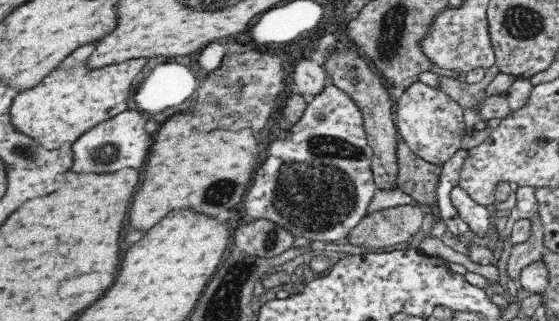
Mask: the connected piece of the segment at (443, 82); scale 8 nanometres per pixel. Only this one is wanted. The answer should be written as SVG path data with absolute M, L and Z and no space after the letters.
M496 66L485 73L482 81L476 84L467 84L460 82L451 76L444 76L437 74L438 88L453 98L458 104L462 106L475 107L480 101L484 103L486 94L485 88L492 82L492 78L500 72Z

